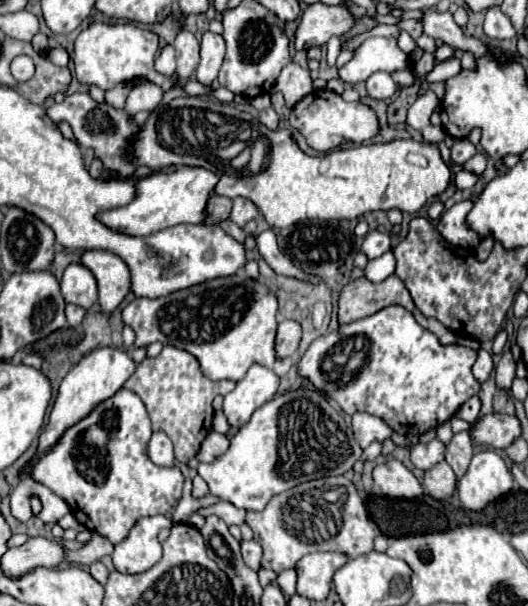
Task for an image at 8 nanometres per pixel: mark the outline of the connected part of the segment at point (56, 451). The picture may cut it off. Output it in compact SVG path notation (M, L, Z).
M123 387L113 397L101 401L85 419L65 429L57 443L41 455L39 463L33 465L31 477L47 485L61 499L65 499L71 507L71 513L89 531L107 537L113 545L121 543L127 537L127 531L131 529L131 523L135 523L135 519L141 519L143 515L165 515L177 505L181 497L185 477L179 467L159 467L147 455L151 433L151 421L143 401L139 399L139 395Z

